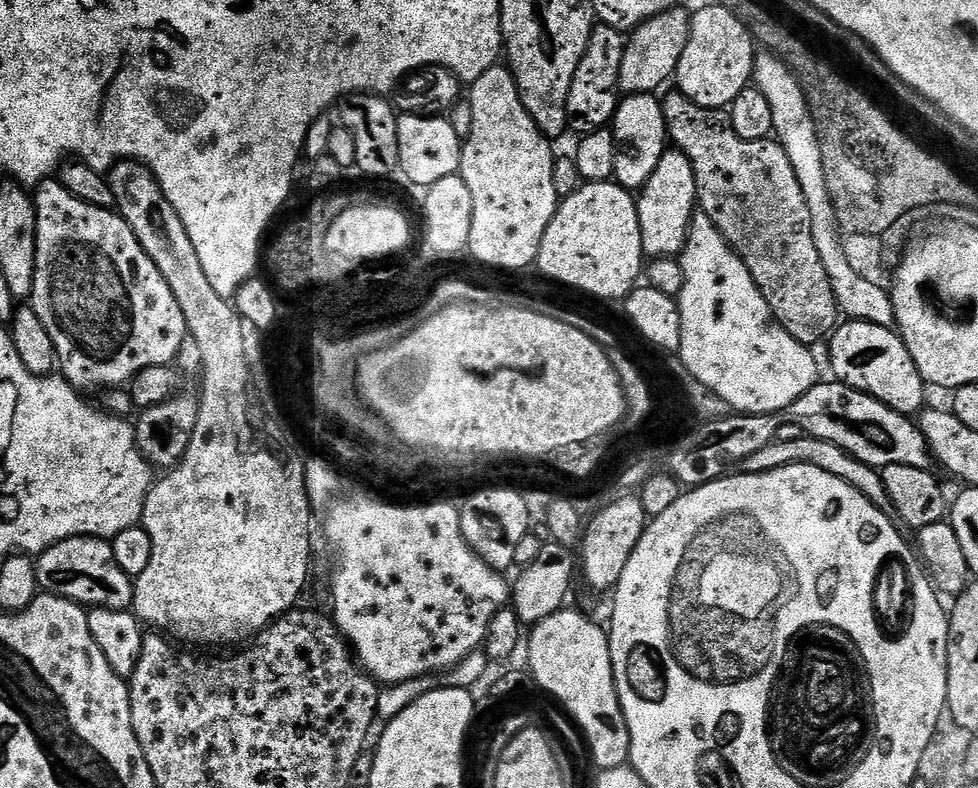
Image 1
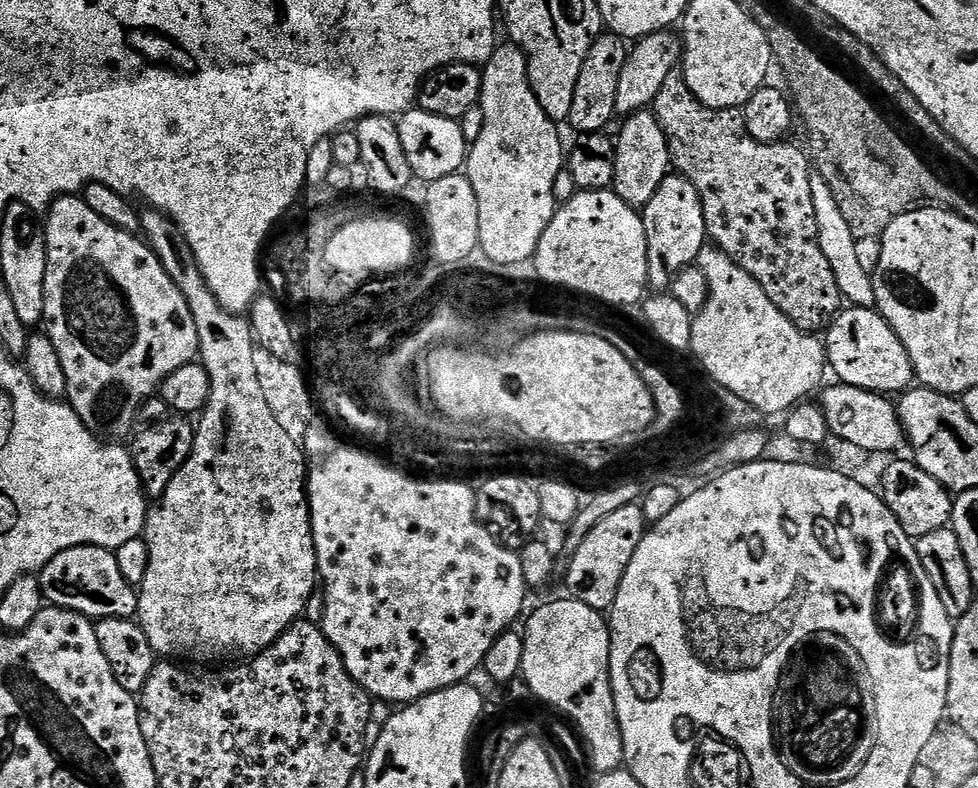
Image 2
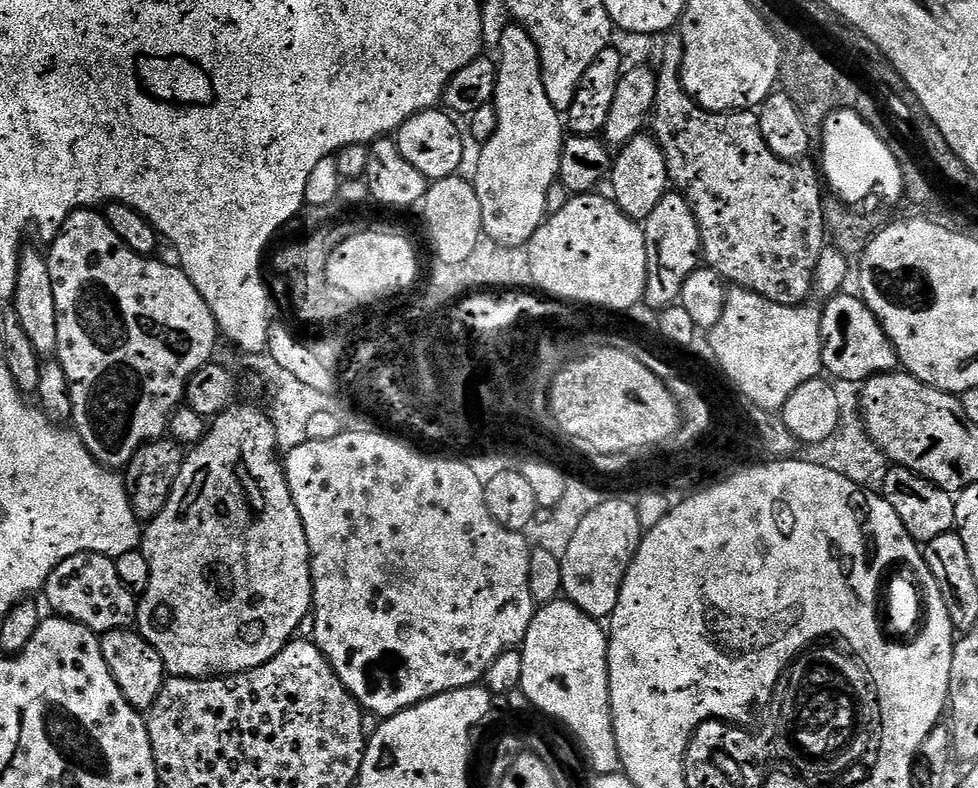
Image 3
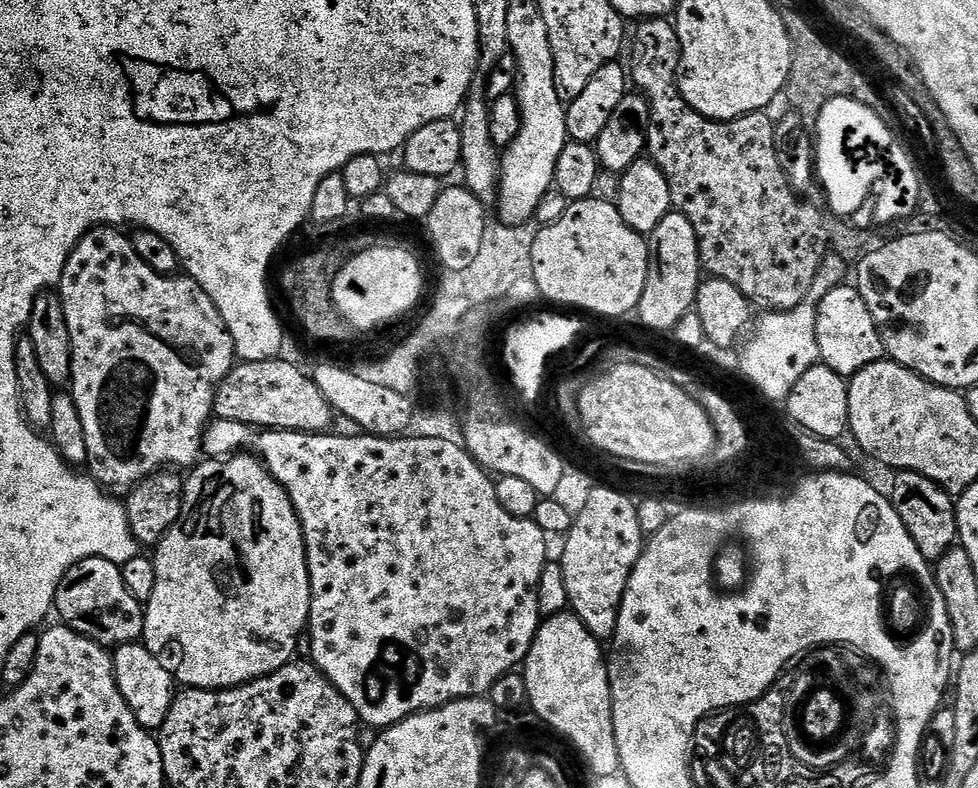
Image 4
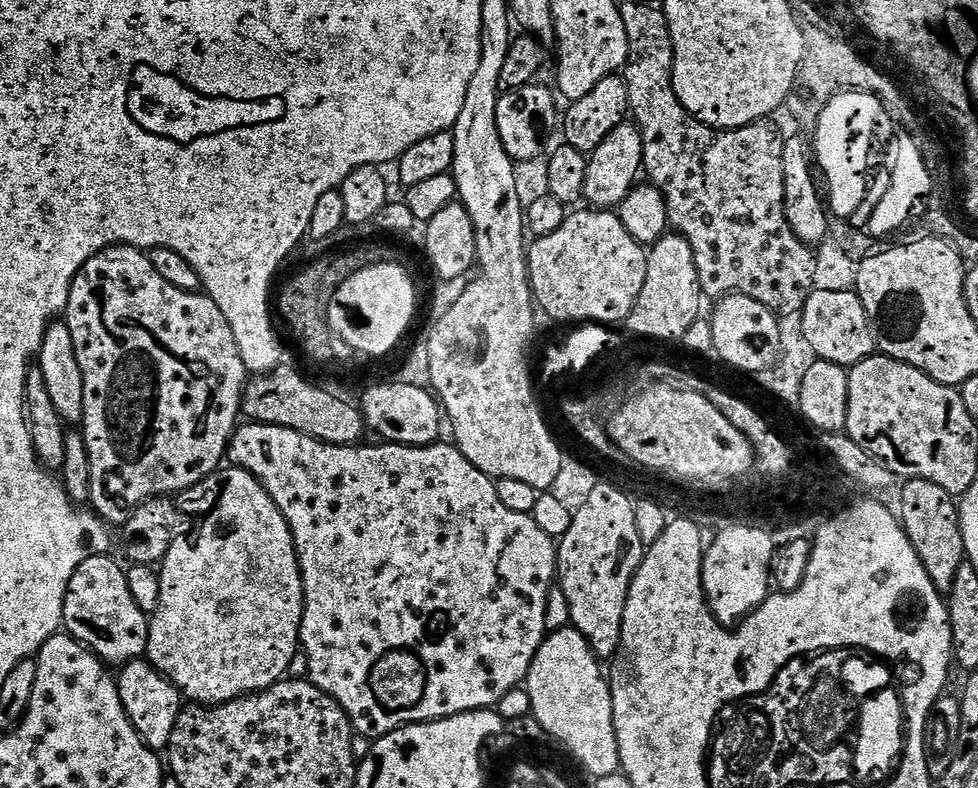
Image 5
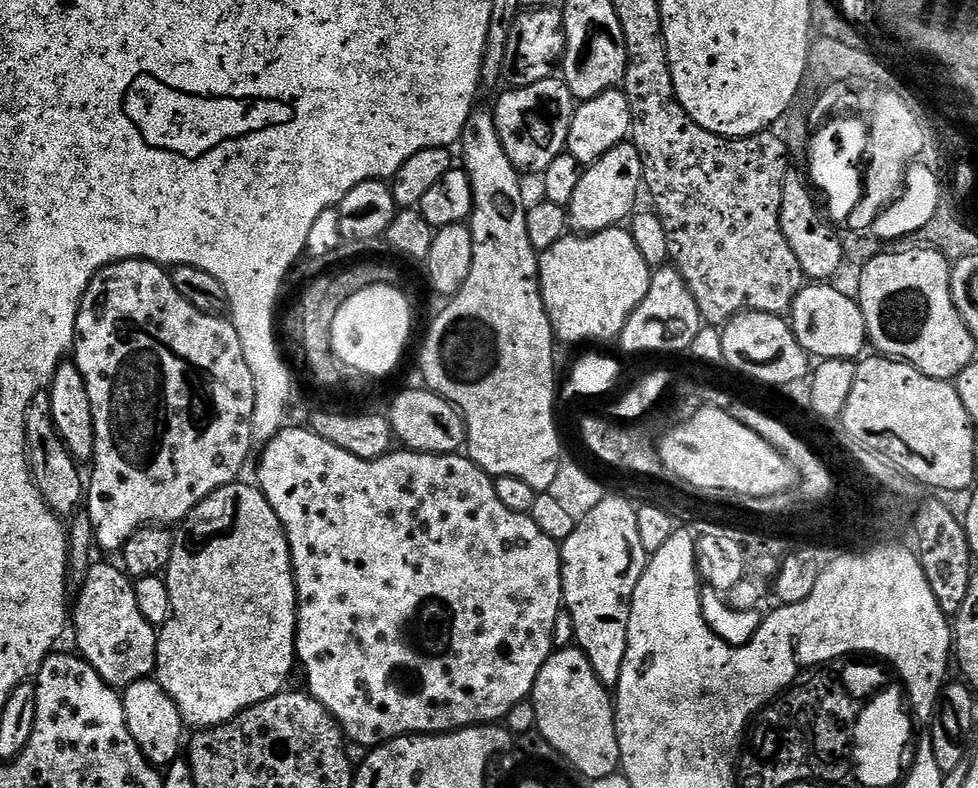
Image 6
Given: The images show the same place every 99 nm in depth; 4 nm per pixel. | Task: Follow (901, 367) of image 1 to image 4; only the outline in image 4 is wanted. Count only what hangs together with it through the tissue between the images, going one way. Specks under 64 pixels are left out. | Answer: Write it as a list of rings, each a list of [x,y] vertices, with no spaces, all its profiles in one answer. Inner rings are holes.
[[[848,282],[830,290],[830,294],[818,305],[817,338],[822,363],[845,378],[851,378],[858,370],[886,356],[880,332],[862,294]]]

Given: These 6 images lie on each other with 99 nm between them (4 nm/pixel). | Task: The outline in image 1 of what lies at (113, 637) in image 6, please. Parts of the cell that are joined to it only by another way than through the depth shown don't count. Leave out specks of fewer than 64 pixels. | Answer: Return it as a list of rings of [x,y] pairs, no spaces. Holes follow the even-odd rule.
[[[75,536],[52,544],[34,560],[41,589],[53,596],[94,608],[128,610],[132,606],[133,577],[118,566],[111,543],[103,536]]]

